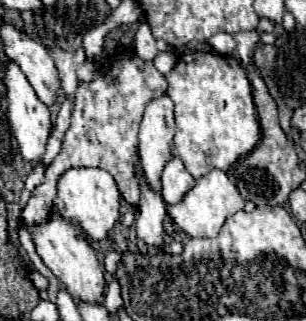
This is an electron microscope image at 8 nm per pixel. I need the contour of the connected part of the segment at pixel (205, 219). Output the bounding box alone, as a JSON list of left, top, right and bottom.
[167,169,245,237]

